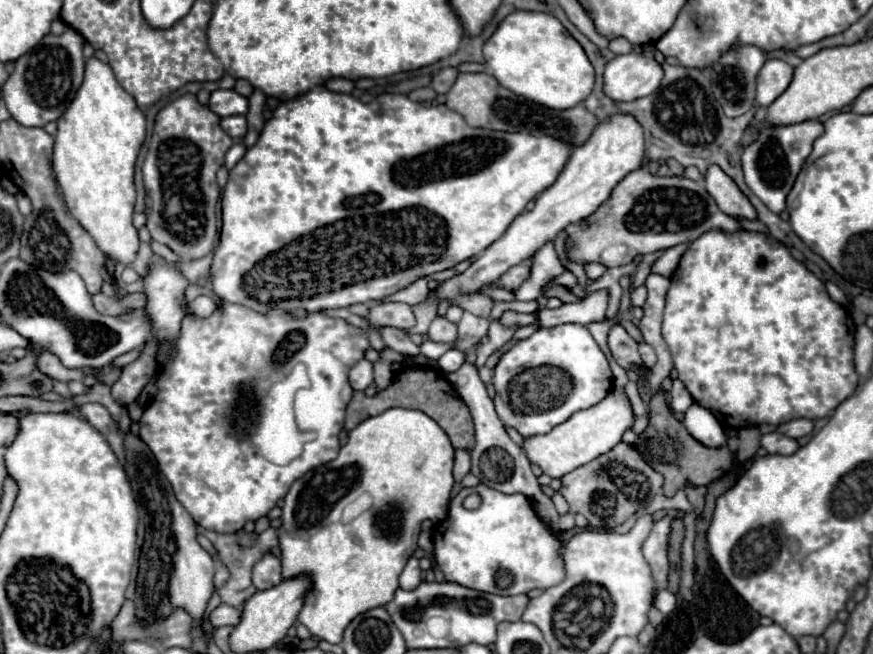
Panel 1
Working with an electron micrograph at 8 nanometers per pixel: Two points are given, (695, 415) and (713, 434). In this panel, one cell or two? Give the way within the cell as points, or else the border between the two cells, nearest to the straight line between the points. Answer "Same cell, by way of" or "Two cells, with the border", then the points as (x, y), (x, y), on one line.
Same cell, by way of (706, 424)

